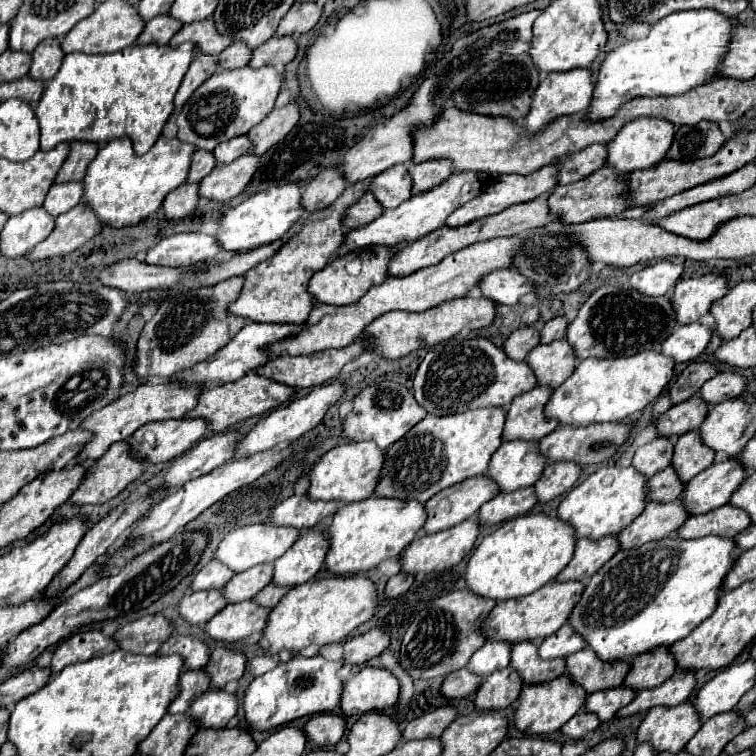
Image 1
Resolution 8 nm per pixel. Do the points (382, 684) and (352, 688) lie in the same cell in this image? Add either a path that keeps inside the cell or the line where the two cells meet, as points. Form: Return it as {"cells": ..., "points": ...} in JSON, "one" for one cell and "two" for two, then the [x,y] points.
{"cells":"one","points":[[367,690]]}

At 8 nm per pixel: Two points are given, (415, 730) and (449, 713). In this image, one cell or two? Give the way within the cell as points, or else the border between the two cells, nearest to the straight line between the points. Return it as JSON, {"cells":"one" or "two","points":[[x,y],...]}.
{"cells":"one","points":[[432,716]]}

